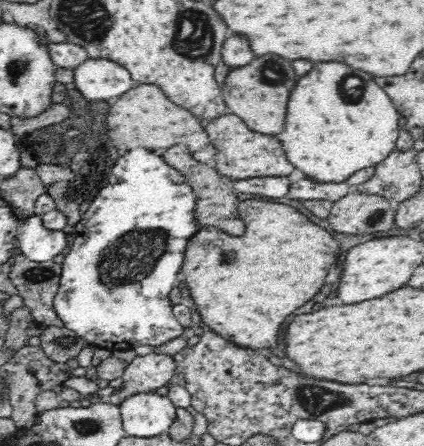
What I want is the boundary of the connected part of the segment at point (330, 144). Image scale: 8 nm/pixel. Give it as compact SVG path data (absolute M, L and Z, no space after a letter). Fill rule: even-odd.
M316 63L314 69L306 77L302 77L292 89L284 131L277 137L288 161L294 168L300 169L306 178L320 183L347 183L351 175L361 169L375 167L377 163L386 159L389 153L396 150L400 117L392 100L374 83L374 79L368 73L350 69L342 63ZM348 77L356 77L360 81L344 81L342 95L342 79Z

